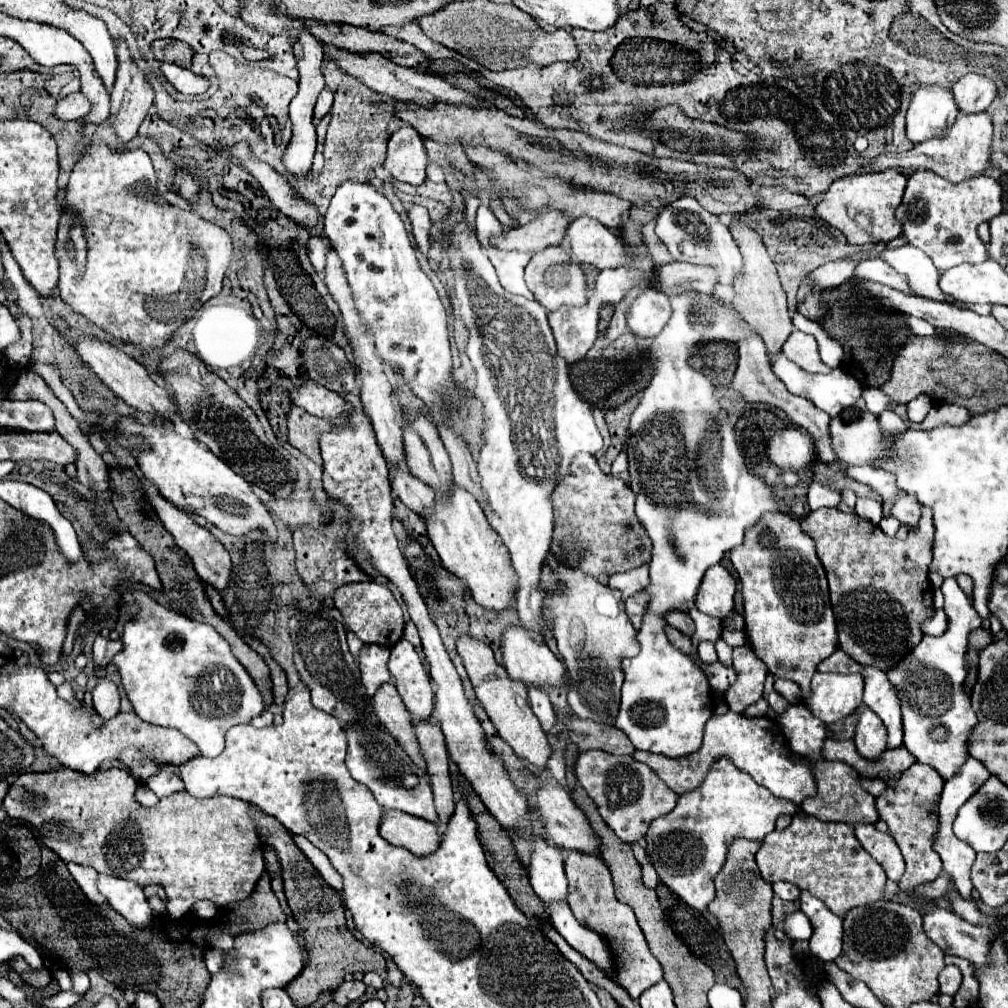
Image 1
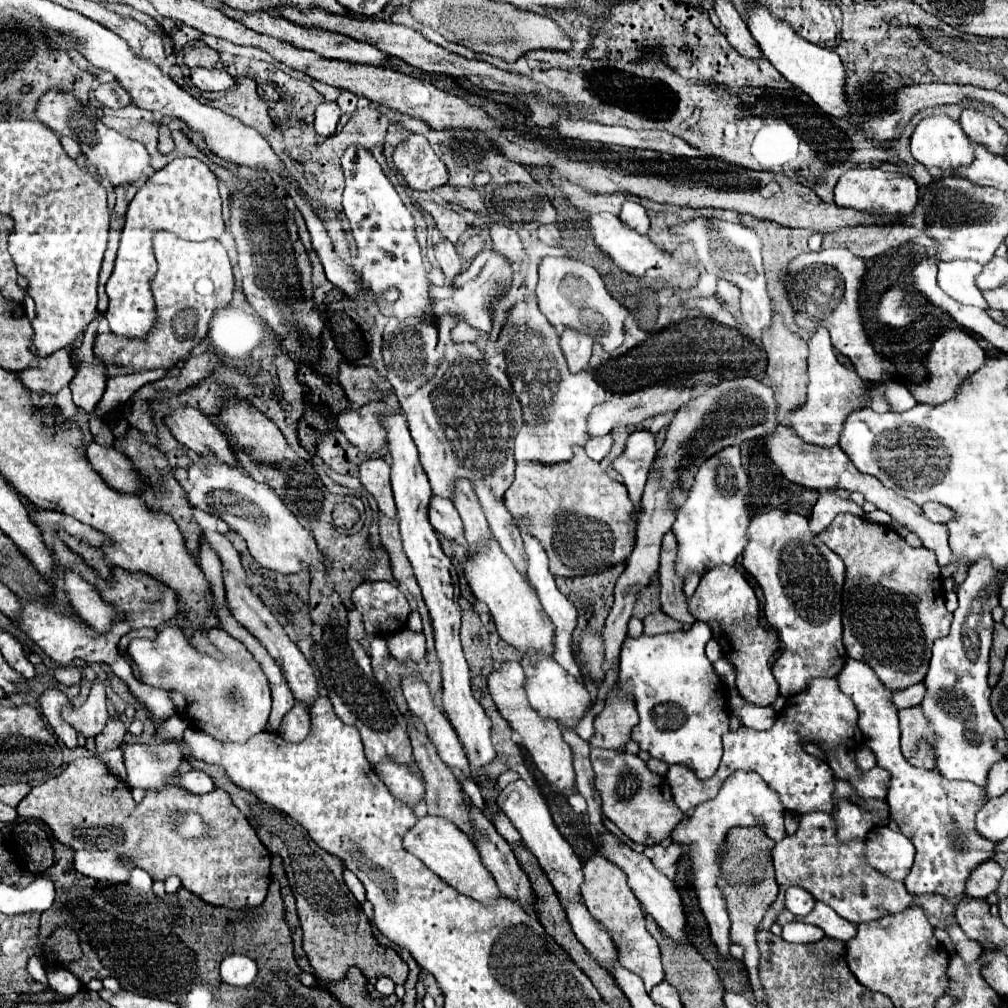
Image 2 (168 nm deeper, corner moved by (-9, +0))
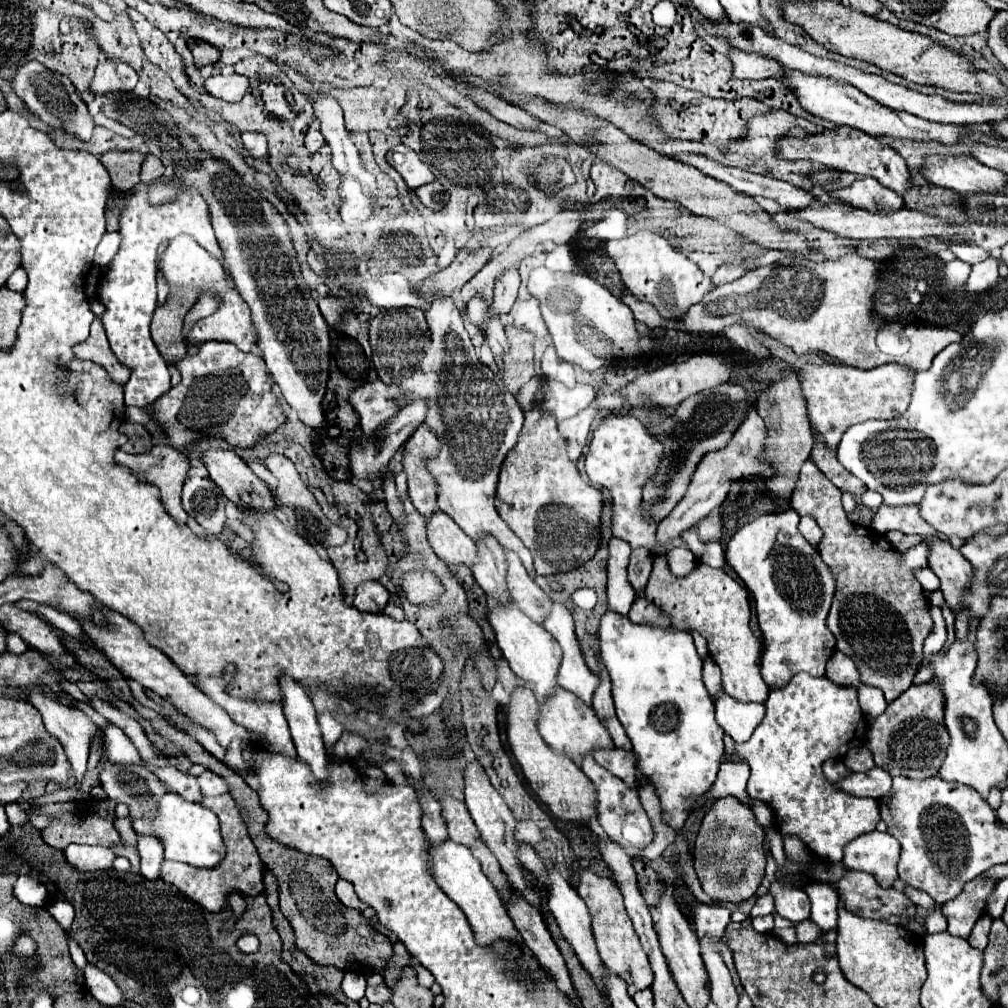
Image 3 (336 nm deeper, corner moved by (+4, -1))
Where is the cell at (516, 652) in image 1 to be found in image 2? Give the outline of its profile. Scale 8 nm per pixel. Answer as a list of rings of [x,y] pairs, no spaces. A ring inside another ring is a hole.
[[[537,656],[535,664],[533,664],[533,676],[527,678],[527,696],[531,706],[545,718],[555,720],[557,724],[575,730],[575,726],[579,724],[579,720],[589,712],[589,708],[593,706],[593,700],[587,692],[587,688],[583,684],[579,684],[573,676],[569,676],[567,672],[563,672],[563,668],[547,656]]]

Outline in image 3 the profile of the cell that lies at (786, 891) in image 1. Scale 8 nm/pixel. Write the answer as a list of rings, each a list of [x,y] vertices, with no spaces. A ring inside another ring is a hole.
[[[772,881],[770,895],[774,897],[776,913],[792,923],[800,923],[808,919],[810,915],[810,901],[802,887],[794,885],[782,885],[778,881]]]

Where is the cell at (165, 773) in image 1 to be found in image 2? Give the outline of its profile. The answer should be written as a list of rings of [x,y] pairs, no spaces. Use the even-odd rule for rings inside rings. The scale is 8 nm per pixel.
[[[189,770],[187,774],[181,774],[179,786],[189,792],[195,792],[195,794],[207,794],[207,792],[215,790],[215,782],[211,780],[211,776],[201,770]]]

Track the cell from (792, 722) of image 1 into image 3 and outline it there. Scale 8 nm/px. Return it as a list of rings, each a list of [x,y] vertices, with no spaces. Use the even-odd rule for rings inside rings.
[[[874,767],[866,773],[848,773],[842,779],[838,779],[834,787],[854,797],[880,799],[890,791],[890,781],[892,777],[882,767]]]

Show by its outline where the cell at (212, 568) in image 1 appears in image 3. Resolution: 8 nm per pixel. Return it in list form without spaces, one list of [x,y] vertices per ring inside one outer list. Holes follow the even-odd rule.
[[[282,675],[278,683],[282,693],[282,709],[290,725],[298,759],[310,763],[316,777],[326,777],[326,753],[322,733],[318,733],[316,709],[308,697],[306,687],[302,687],[288,675]]]

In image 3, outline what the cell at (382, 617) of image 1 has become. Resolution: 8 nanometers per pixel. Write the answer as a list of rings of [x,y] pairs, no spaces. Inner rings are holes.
[[[364,581],[356,587],[352,605],[364,613],[382,613],[388,599],[390,599],[390,593],[378,581]]]

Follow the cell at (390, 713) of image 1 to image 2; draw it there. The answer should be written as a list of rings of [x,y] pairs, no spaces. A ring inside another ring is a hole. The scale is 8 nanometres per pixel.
[[[409,728],[409,738],[411,738],[411,744],[413,744],[413,758],[419,764],[421,772],[423,772],[423,778],[425,778],[425,786],[427,786],[425,802],[427,802],[429,814],[431,816],[443,816],[443,818],[451,820],[459,830],[463,830],[467,836],[471,836],[471,832],[473,832],[471,816],[467,816],[467,800],[463,796],[459,780],[455,778],[451,768],[447,768],[443,764],[443,760],[437,754],[437,748],[431,744],[431,740],[425,734],[417,732],[415,728]]]

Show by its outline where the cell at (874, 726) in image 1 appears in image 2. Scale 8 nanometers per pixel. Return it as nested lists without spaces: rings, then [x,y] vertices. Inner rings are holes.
[[[847,660],[837,676],[839,688],[851,694],[859,710],[859,728],[867,736],[869,748],[877,756],[877,766],[891,772],[889,788],[889,814],[899,824],[917,848],[913,868],[905,878],[909,894],[941,894],[945,898],[957,898],[963,894],[969,870],[975,864],[983,864],[995,856],[995,842],[987,842],[975,832],[975,814],[987,802],[987,792],[981,786],[963,780],[947,780],[935,770],[911,766],[899,750],[899,720],[897,708],[891,704],[891,692],[875,676],[875,672],[861,660]]]

